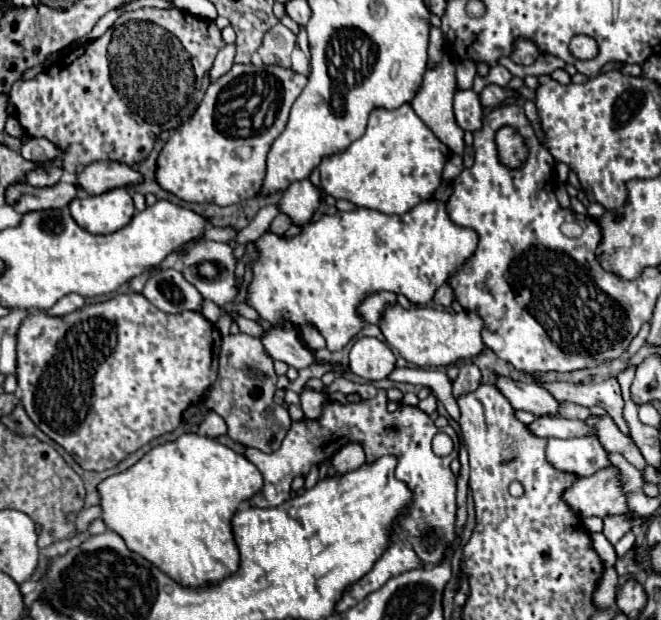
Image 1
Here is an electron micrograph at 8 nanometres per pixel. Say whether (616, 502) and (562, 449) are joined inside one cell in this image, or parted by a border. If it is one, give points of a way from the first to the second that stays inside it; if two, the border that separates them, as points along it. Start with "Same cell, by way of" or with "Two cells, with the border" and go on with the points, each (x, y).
Two cells, with the border (577, 478), (591, 476), (592, 474), (599, 472), (600, 470), (613, 467)

